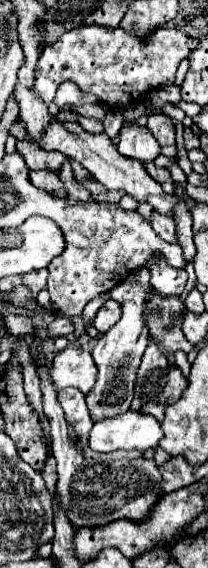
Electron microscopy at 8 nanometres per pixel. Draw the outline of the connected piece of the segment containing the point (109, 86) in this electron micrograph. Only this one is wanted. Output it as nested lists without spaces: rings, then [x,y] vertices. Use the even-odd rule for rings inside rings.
[[[96,25],[76,27],[42,51],[36,67],[34,91],[48,105],[52,103],[60,83],[72,81],[80,87],[80,91],[96,95],[108,107],[122,109],[140,103],[148,91],[174,83],[180,61],[190,55],[188,39],[190,37],[184,31],[168,27],[156,29],[146,43],[140,43],[124,29],[110,31]]]

